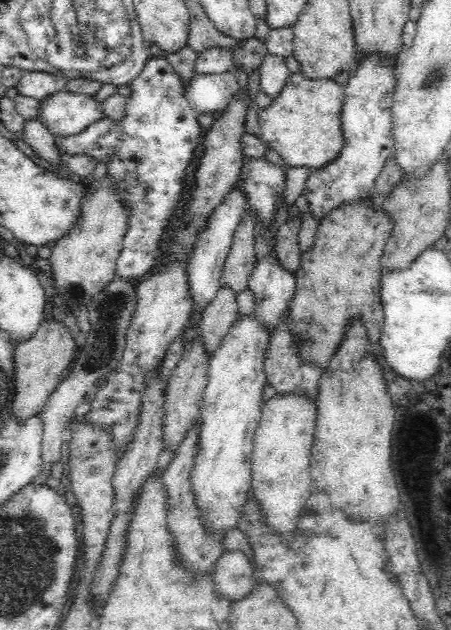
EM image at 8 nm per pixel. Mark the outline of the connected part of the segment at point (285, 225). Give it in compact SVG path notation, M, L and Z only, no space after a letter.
M300 218L288 221L282 220L277 227L277 241L275 245L275 256L285 270L296 273L300 267L301 255L297 249L297 230L299 229Z

